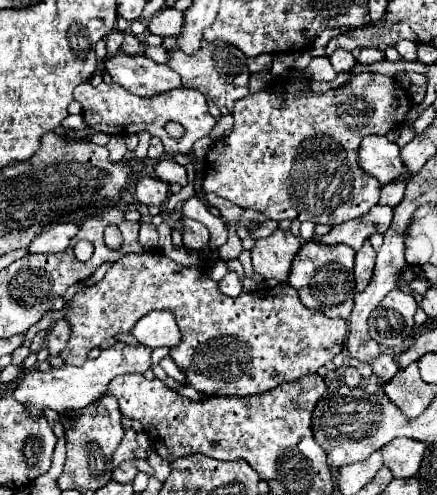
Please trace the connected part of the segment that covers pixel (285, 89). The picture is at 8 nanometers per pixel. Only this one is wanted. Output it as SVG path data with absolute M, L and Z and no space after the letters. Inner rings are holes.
M360 73L342 87L330 89L322 95L308 93L308 85L296 87L290 79L282 79L266 91L236 101L230 135L214 143L206 157L202 189L244 209L258 209L274 221L298 219L336 225L360 217L378 203L380 191L380 183L358 167L356 159L360 141L364 135L386 135L390 129L400 127L410 105L408 91L404 91L396 79L378 73Z

